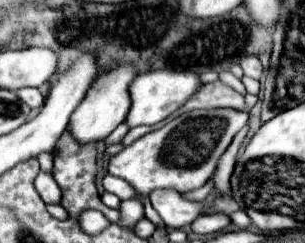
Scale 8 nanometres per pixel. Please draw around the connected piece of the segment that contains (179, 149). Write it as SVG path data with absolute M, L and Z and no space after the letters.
M209 109L183 113L161 129L155 129L117 155L111 157L107 171L131 183L139 195L149 195L153 189L175 189L181 193L199 189L215 173L219 157L229 147L235 133L247 123L247 111Z

